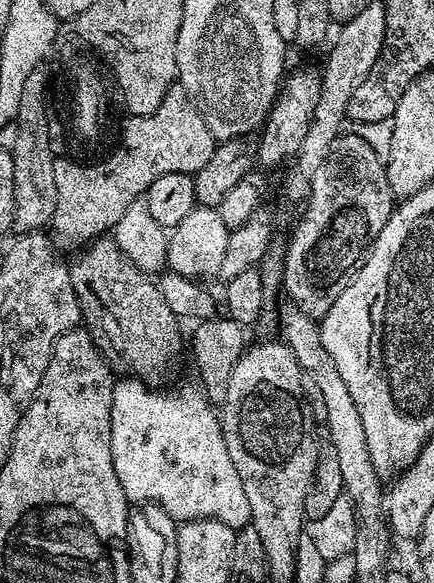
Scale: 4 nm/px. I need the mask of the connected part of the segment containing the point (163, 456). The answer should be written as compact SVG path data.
M119 379L115 382L113 403L111 404L111 450L113 451L113 471L117 471L117 479L121 479L121 487L125 491L128 502L154 503L159 505L176 522L196 521L202 517L215 517L236 531L244 525L251 524L249 499L245 499L245 487L241 487L241 479L237 475L237 467L233 467L233 459L229 459L229 451L225 447L223 428L219 426L219 417L213 410L212 402L198 388L179 389L176 393L158 393L148 382L138 379Z

